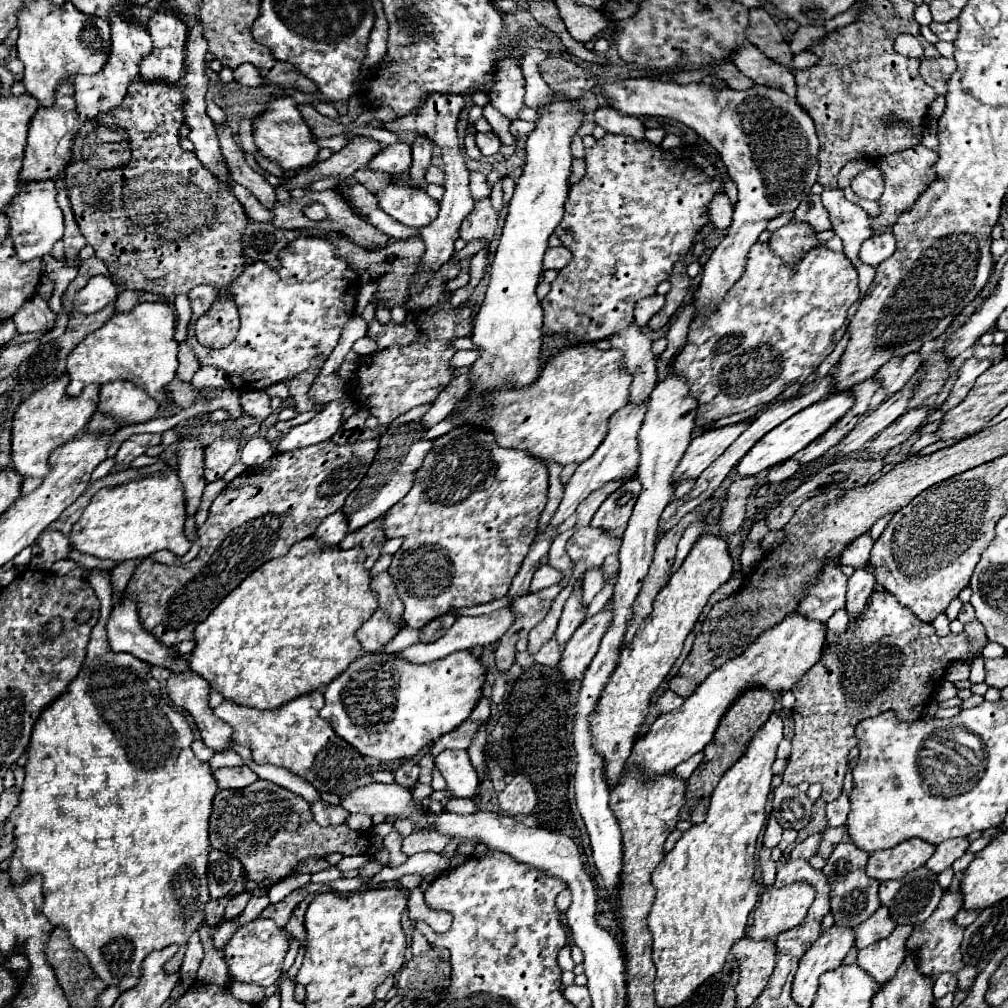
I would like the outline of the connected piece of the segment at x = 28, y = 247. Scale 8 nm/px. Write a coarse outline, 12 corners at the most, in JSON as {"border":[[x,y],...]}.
{"border":[[52,179],[30,181],[6,205],[20,259],[50,253],[64,219]]}

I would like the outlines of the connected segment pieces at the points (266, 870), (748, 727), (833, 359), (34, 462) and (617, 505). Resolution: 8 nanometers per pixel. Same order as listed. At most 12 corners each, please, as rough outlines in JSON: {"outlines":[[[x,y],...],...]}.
{"outlines":[[[258,779],[214,799],[212,849],[268,887],[308,857],[370,855],[348,825]],[[746,691],[688,779],[680,817],[704,823],[722,775],[768,721],[776,693]],[[848,333],[820,363],[818,377],[828,375],[848,345]],[[68,375],[14,413],[12,465],[46,477],[48,455],[98,407],[100,385],[70,397]],[[632,479],[596,511],[592,527],[622,537],[642,489]]]}

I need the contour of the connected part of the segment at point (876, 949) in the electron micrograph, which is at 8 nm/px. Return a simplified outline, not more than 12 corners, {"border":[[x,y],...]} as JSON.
{"border":[[912,927],[860,949],[858,965],[886,983],[906,957]]}

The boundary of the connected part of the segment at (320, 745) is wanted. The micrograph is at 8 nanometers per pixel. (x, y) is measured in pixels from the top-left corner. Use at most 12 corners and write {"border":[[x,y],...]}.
{"border":[[320,691],[214,715],[256,763],[344,795],[370,783],[364,757],[318,717]]}

